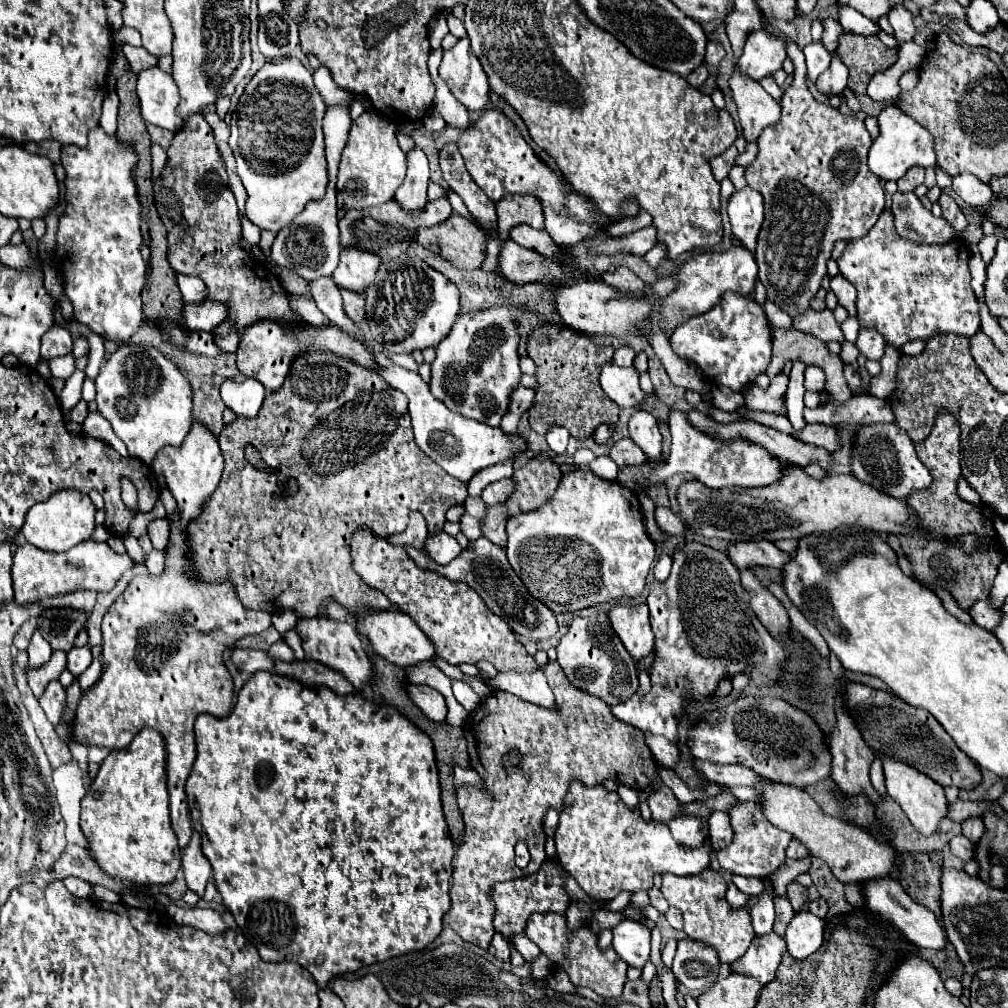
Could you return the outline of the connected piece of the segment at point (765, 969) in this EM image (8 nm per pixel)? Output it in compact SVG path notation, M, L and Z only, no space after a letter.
M771 932L763 938L753 938L751 948L743 954L743 958L739 958L739 962L733 962L731 968L753 976L761 984L767 984L775 978L775 970L781 964L781 956L785 952L785 940Z

